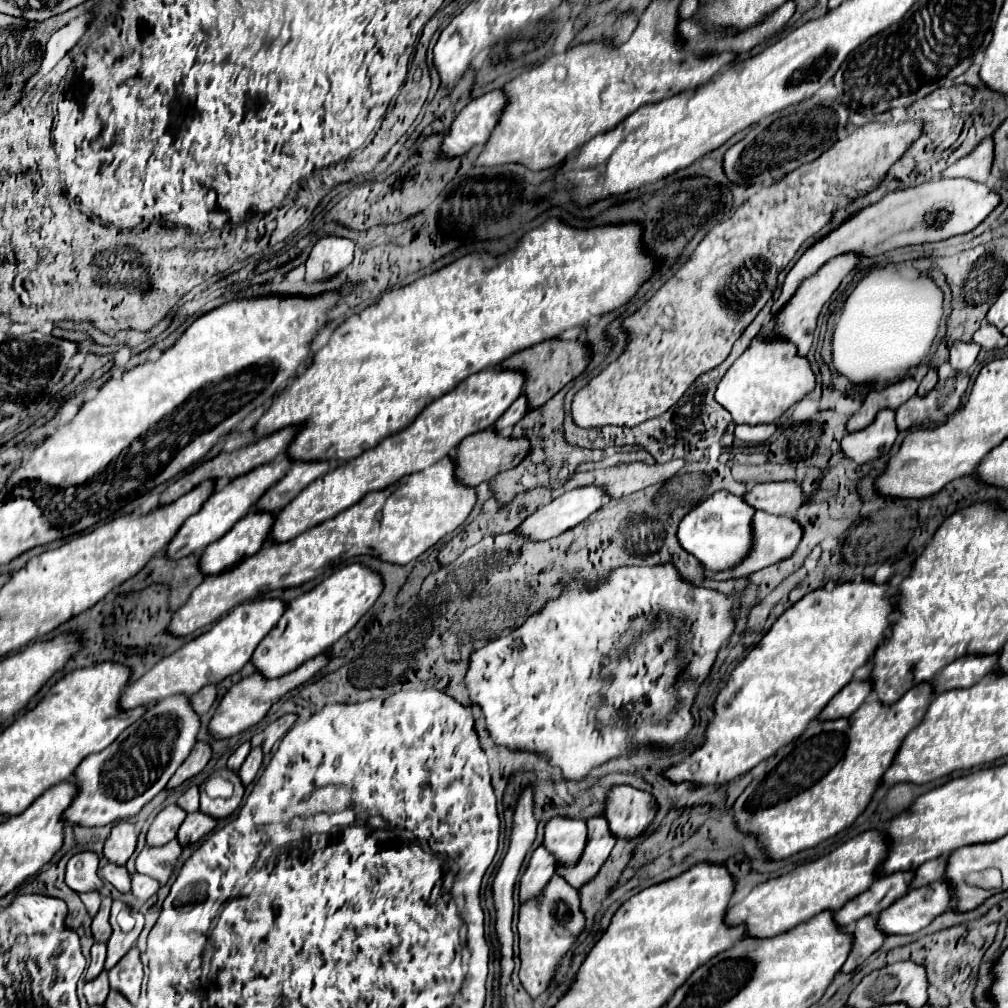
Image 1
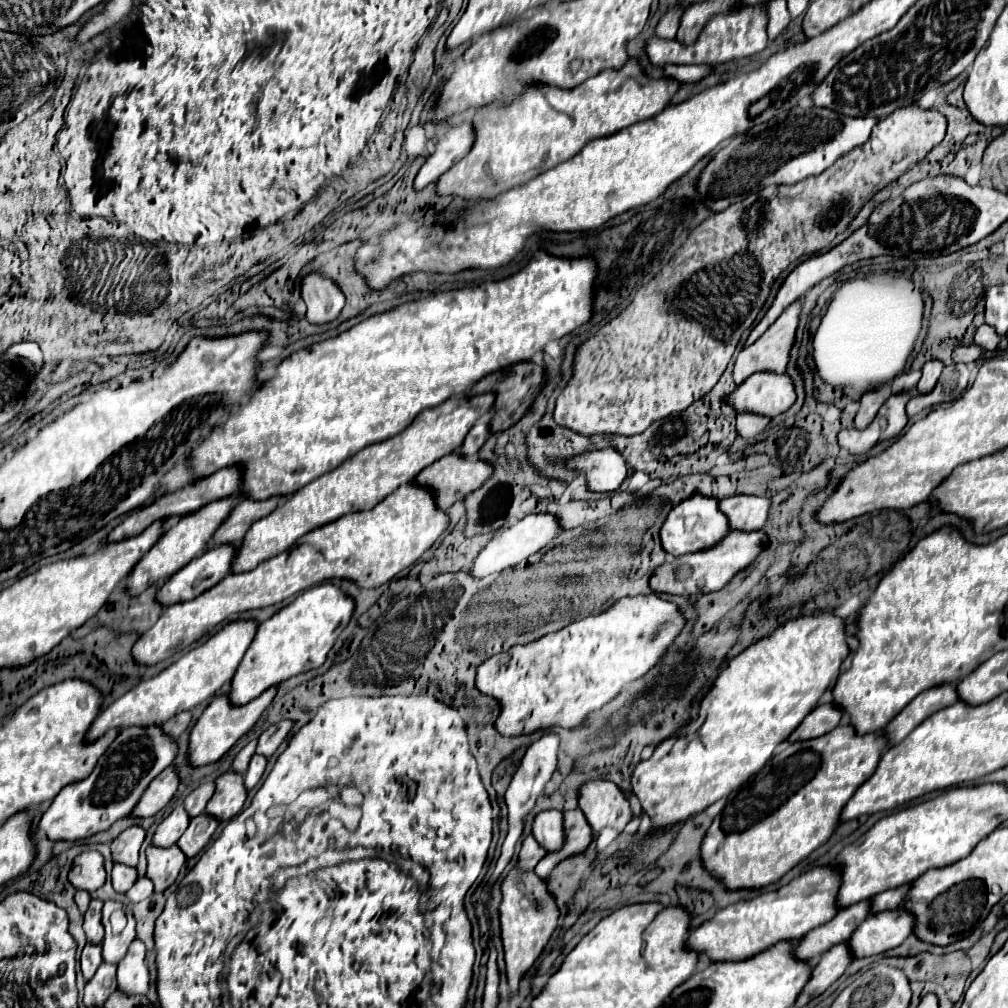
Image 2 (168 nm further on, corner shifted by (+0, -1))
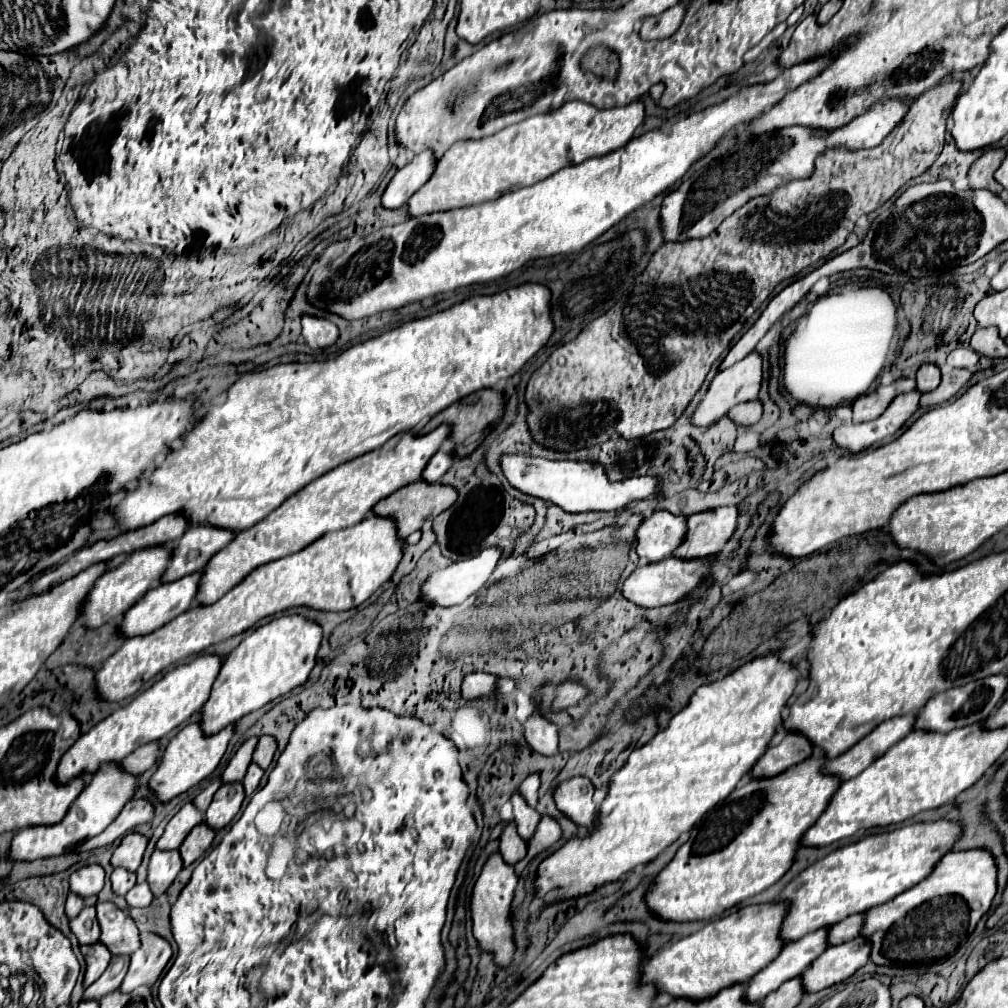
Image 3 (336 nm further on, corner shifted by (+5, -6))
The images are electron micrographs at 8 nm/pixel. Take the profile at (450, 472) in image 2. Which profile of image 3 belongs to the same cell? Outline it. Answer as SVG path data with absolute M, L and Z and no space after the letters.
M419 479L395 491L379 505L373 507L379 515L393 515L397 519L399 535L407 537L413 531L421 529L425 521L435 519L441 511L455 503L457 491L455 487L447 487L443 483L427 483Z

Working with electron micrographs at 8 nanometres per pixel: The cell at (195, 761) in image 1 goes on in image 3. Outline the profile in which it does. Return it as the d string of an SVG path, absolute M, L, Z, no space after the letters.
M131 799L123 811L117 815L117 819L97 837L83 841L79 847L75 847L77 851L89 851L95 847L103 847L113 843L115 839L119 839L121 835L125 835L131 827L137 827L141 823L149 823L155 815L155 807L149 803L149 799Z

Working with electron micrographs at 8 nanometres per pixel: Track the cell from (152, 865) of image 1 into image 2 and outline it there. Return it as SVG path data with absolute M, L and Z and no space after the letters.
M172 844L170 848L158 848L158 846L148 846L146 848L146 858L148 858L148 878L154 882L156 886L156 892L164 892L166 888L170 888L184 862L186 862L186 856L182 854L182 850Z

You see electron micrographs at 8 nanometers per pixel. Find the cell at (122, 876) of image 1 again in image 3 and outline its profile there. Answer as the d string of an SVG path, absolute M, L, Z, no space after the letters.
M117 867L111 873L111 885L113 885L113 893L125 895L135 885L135 873L131 873L123 867Z

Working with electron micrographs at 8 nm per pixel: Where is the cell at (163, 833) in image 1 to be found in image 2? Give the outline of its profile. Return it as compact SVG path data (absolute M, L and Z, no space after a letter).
M176 806L174 812L158 826L158 830L156 830L154 838L152 838L152 844L160 846L160 848L176 844L178 838L186 832L188 824L190 824L190 816L184 810L184 806Z

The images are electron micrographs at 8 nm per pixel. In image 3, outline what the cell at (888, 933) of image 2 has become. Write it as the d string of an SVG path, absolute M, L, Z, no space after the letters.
M857 935L851 943L839 943L835 947L827 947L823 955L819 955L807 971L803 971L803 985L807 993L821 991L833 983L845 981L857 969L861 969L871 957L871 947L867 941Z

